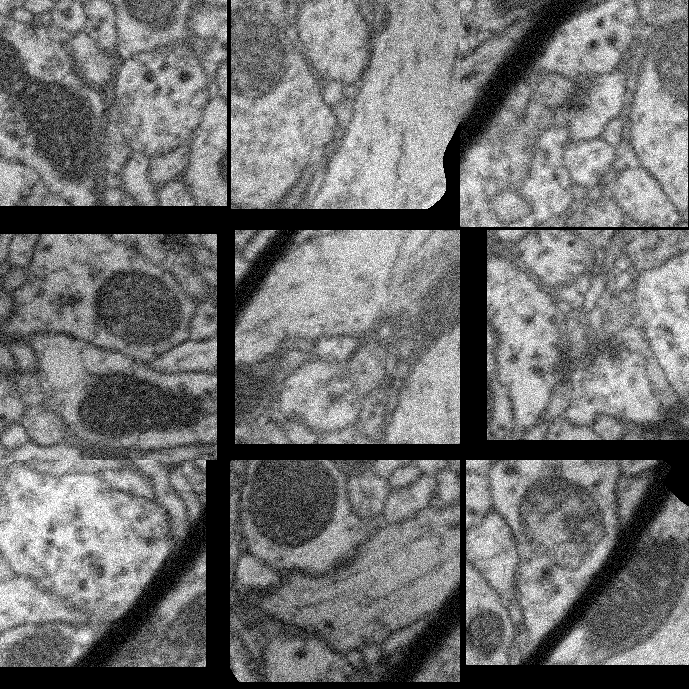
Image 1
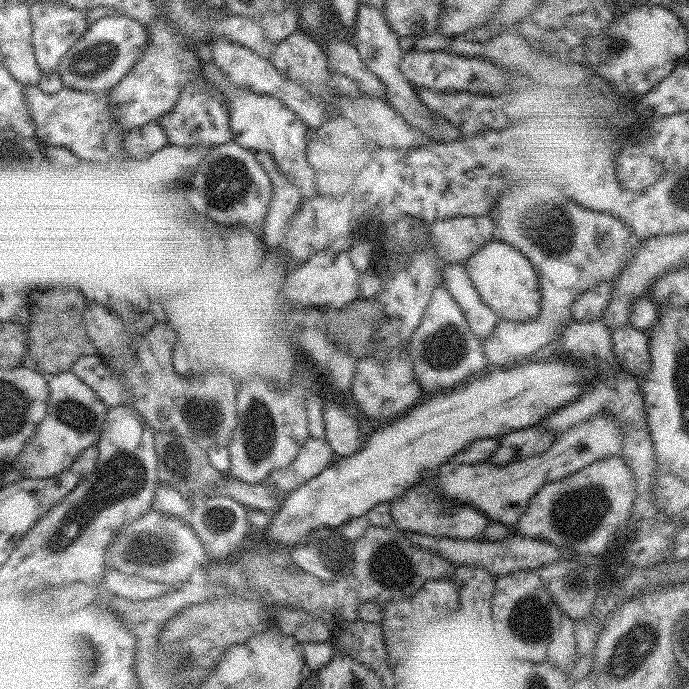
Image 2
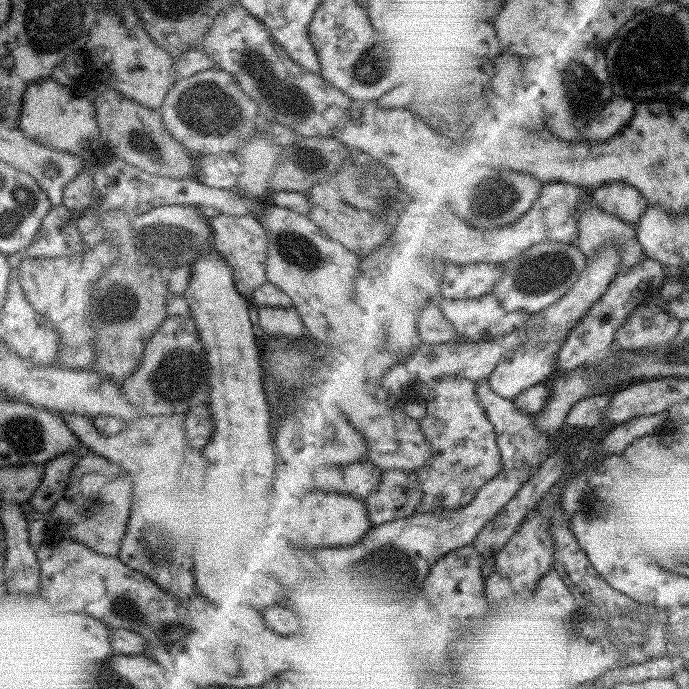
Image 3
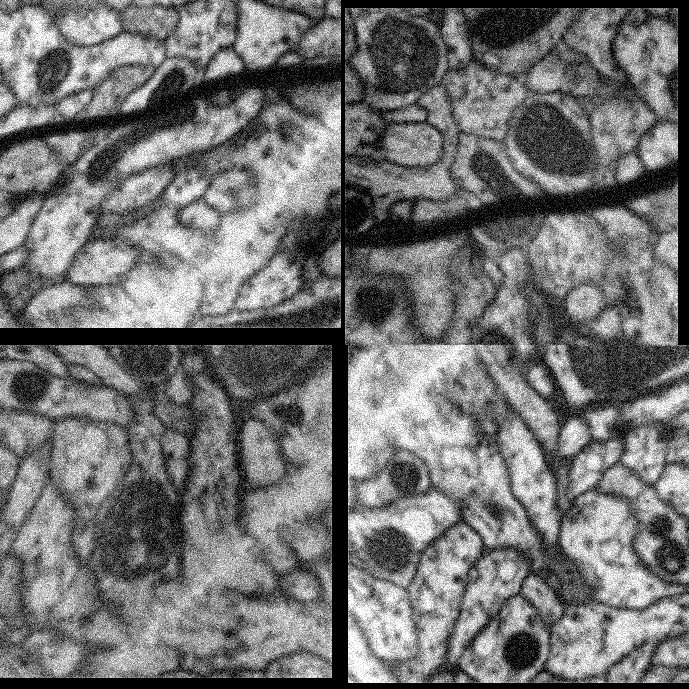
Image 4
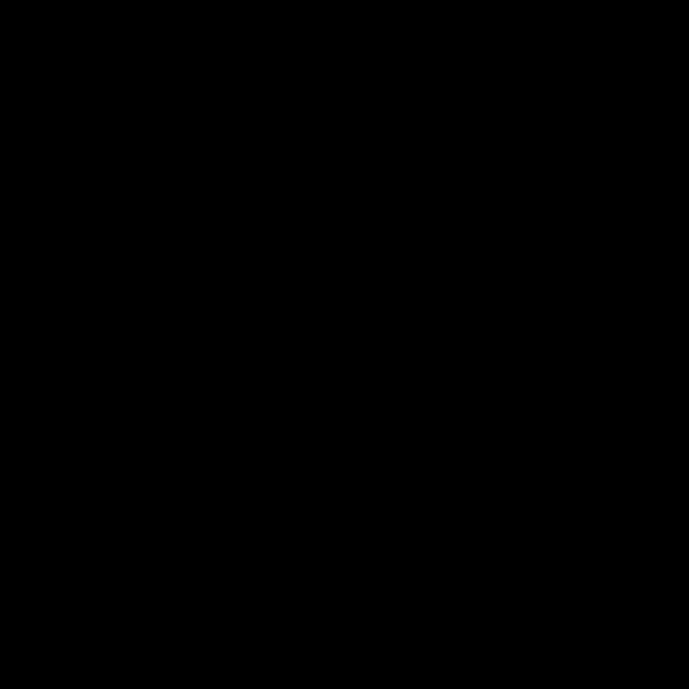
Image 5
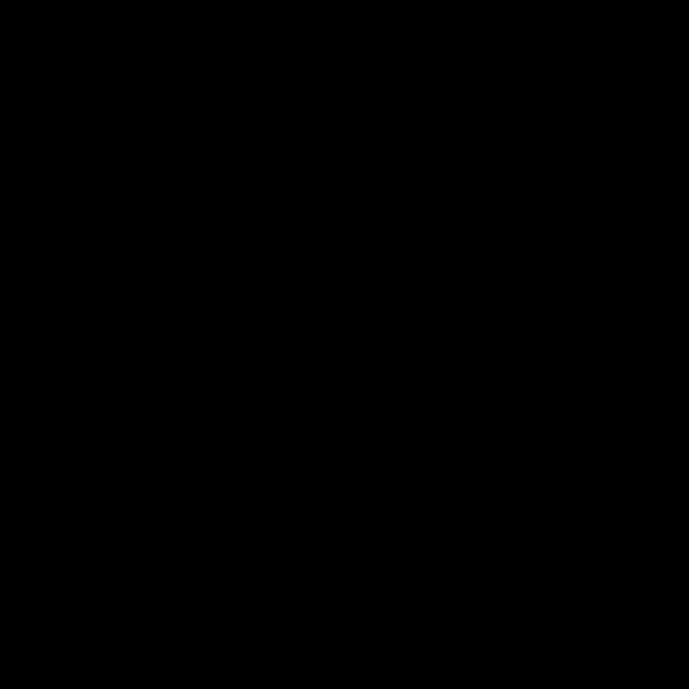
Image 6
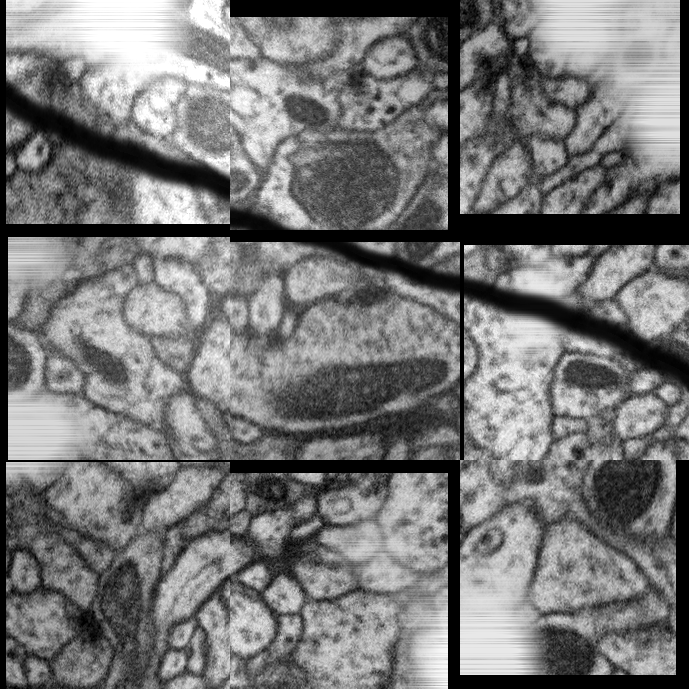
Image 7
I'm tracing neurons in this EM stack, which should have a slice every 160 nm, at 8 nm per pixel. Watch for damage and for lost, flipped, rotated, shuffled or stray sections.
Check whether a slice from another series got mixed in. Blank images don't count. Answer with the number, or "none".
1

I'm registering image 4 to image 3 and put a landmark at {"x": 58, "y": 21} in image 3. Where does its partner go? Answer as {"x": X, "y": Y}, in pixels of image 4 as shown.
{"x": 413, "y": 62}

